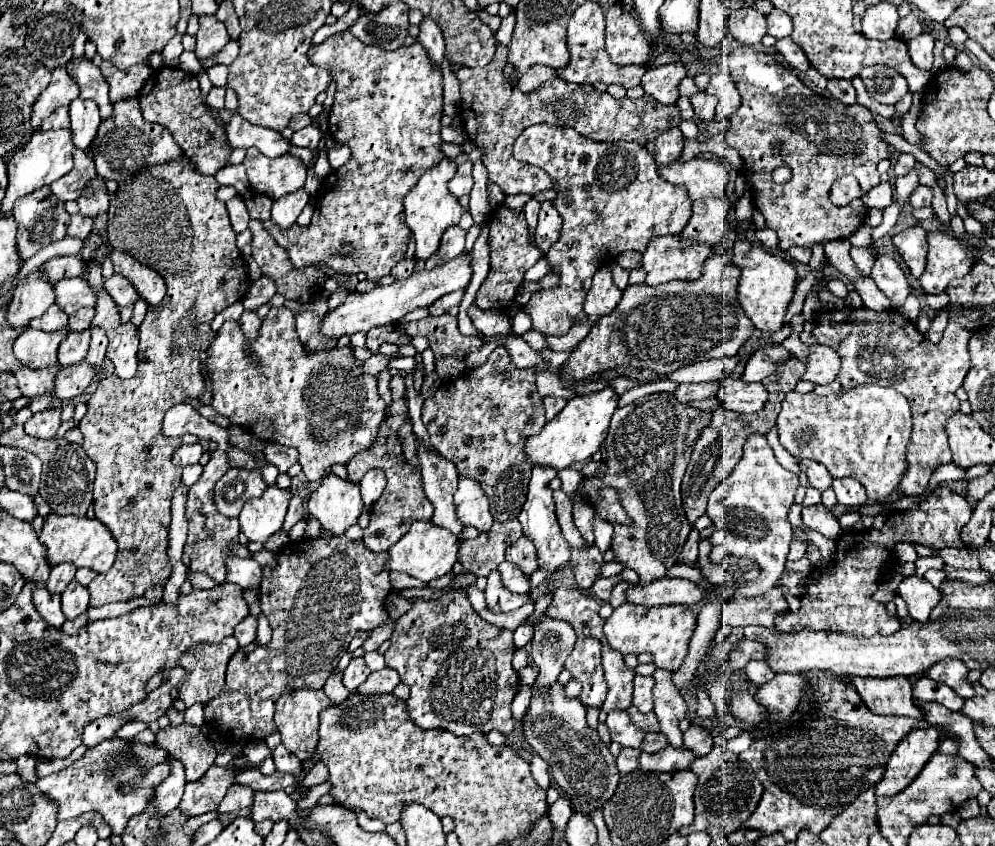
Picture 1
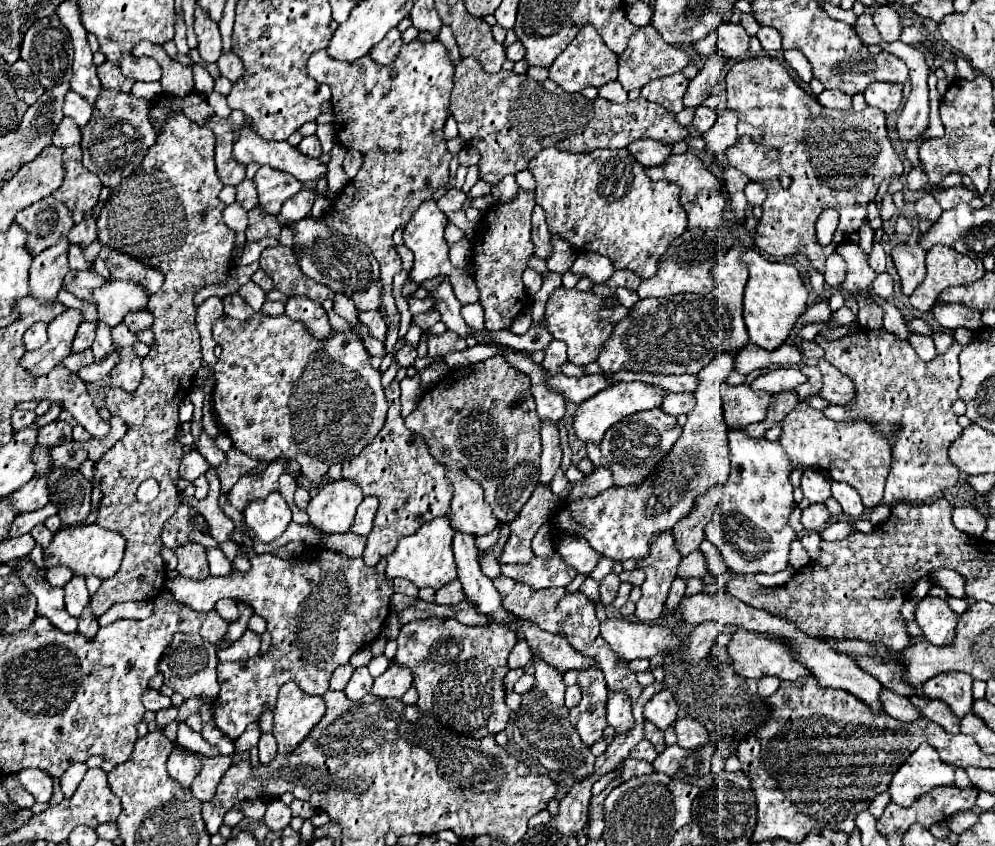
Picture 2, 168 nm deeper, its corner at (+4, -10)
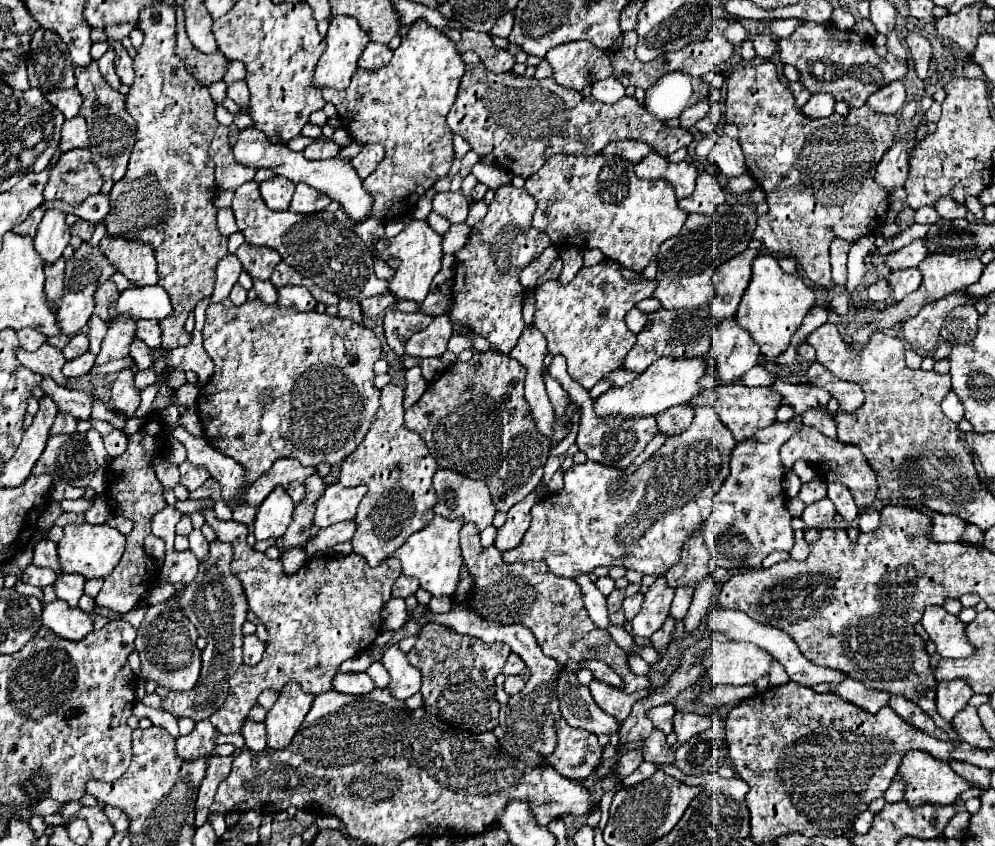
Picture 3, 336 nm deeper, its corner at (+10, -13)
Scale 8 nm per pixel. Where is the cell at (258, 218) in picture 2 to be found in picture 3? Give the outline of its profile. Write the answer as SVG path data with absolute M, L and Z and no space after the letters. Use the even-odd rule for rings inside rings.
M244 241L238 247L236 257L242 261L242 265L248 271L248 275L252 279L260 279L260 281L268 281L272 271L274 271L274 267L280 261L278 251L274 251L270 247L256 247L256 245L250 245L248 241Z

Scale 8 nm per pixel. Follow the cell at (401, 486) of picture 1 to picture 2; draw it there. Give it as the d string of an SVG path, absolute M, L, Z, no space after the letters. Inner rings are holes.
M392 380L386 386L386 398L390 408L384 428L376 434L372 444L360 452L360 456L342 464L342 478L362 486L364 496L376 496L380 500L374 528L366 536L368 540L362 554L362 560L368 566L376 566L382 558L392 554L398 538L416 532L422 524L432 522L438 516L446 516L454 494L444 466L430 456L424 438L404 426L400 416L400 380Z

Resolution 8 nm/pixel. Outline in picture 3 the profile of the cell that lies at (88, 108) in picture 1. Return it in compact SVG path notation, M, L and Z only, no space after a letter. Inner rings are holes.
M70 89L70 91L56 91L56 93L48 93L46 99L58 107L66 117L74 117L80 107L82 107L82 95L78 95L76 89Z

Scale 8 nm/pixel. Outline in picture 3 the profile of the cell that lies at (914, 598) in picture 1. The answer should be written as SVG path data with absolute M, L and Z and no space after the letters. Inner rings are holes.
M938 605L926 607L922 627L936 643L936 649L942 657L960 659L974 653L974 647L970 647L970 641L964 635L964 623L960 623L954 615L946 613L944 607Z

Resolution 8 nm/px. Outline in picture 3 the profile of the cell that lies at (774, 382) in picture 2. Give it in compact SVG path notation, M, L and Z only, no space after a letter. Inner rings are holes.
M774 379L770 389L780 393L782 399L790 407L794 407L796 413L802 413L810 407L824 409L824 405L830 401L830 393L822 387L812 385L812 383L788 383L784 379Z

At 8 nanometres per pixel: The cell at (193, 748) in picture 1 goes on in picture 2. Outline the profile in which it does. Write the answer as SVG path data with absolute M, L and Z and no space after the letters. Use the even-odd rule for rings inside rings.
M200 756L200 758L202 758L202 770L192 782L190 790L200 802L208 802L216 794L216 786L224 776L226 768L232 766L232 756L218 756L218 758Z

